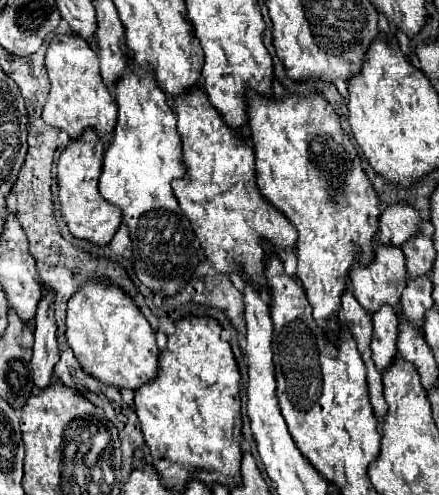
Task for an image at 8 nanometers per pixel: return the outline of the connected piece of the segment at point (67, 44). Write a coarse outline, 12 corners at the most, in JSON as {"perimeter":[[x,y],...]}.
{"perimeter":[[48,44],[44,122],[78,140],[112,136],[118,110],[94,50]]}

